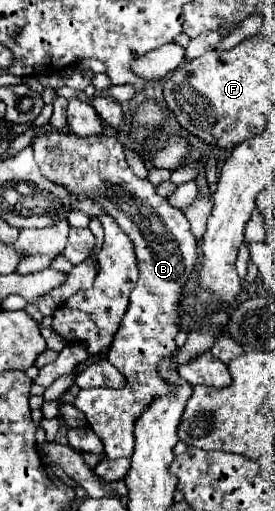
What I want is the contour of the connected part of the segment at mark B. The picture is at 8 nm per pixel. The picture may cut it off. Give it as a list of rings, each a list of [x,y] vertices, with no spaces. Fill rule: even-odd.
[[[50,131],[38,135],[32,149],[46,179],[66,185],[70,191],[84,193],[92,201],[100,203],[132,239],[136,249],[140,277],[130,295],[130,307],[106,355],[108,361],[126,377],[126,385],[120,389],[80,389],[72,403],[86,415],[92,431],[100,437],[108,459],[132,457],[134,421],[152,399],[170,391],[170,387],[160,379],[156,367],[162,359],[178,351],[174,341],[180,331],[176,323],[178,297],[198,261],[196,239],[192,237],[184,213],[170,207],[168,201],[156,193],[156,187],[150,181],[138,179],[132,173],[124,157],[124,147],[116,137],[78,137],[74,133]]]

